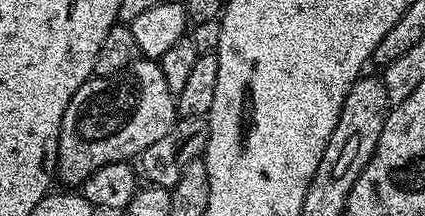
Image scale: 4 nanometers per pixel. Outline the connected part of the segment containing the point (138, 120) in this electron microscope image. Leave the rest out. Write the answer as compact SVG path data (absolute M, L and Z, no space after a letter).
M138 59L134 65L116 73L114 77L92 76L75 91L71 103L67 103L67 111L63 111L61 130L59 131L59 147L57 148L56 176L66 181L66 186L84 186L86 179L99 167L107 167L107 163L119 163L136 158L155 139L167 135L173 122L178 120L175 94L167 87L167 79L163 79L160 64L153 59Z

